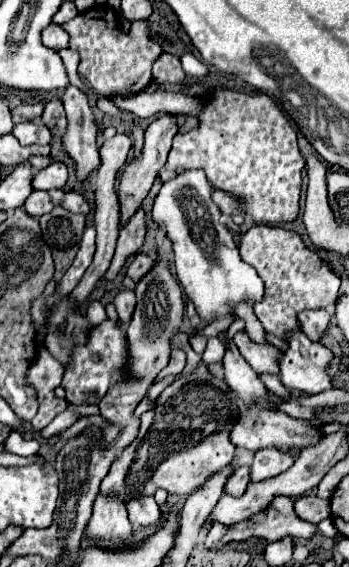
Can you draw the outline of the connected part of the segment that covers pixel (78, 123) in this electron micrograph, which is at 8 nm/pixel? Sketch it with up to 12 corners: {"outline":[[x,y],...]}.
{"outline":[[74,86],[62,96],[68,128],[62,146],[76,178],[100,166],[96,122]]}

